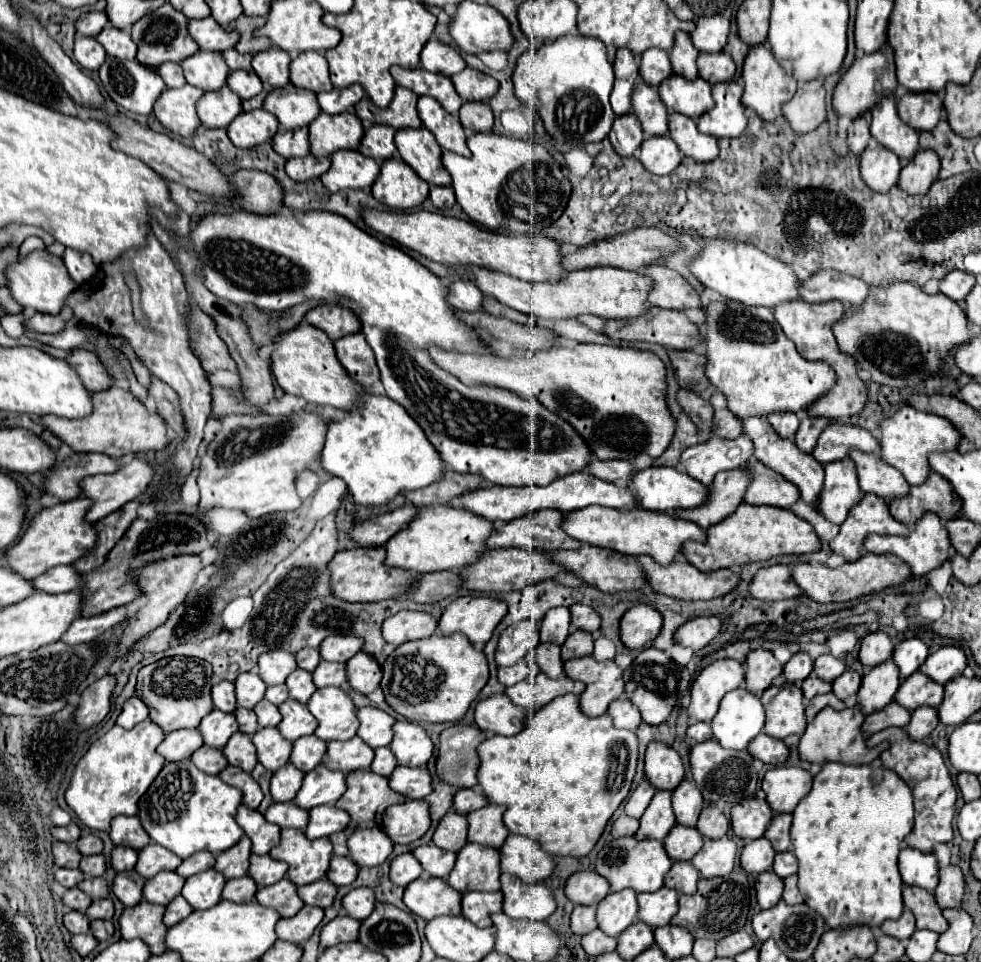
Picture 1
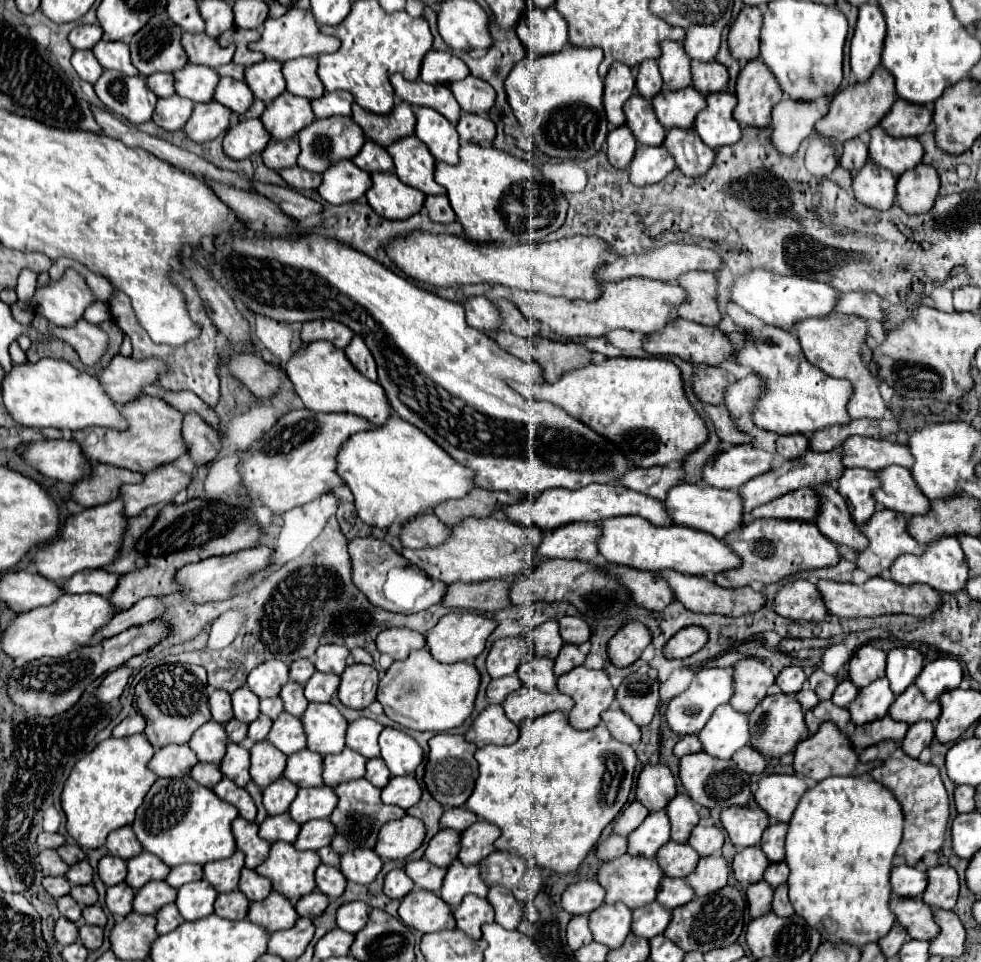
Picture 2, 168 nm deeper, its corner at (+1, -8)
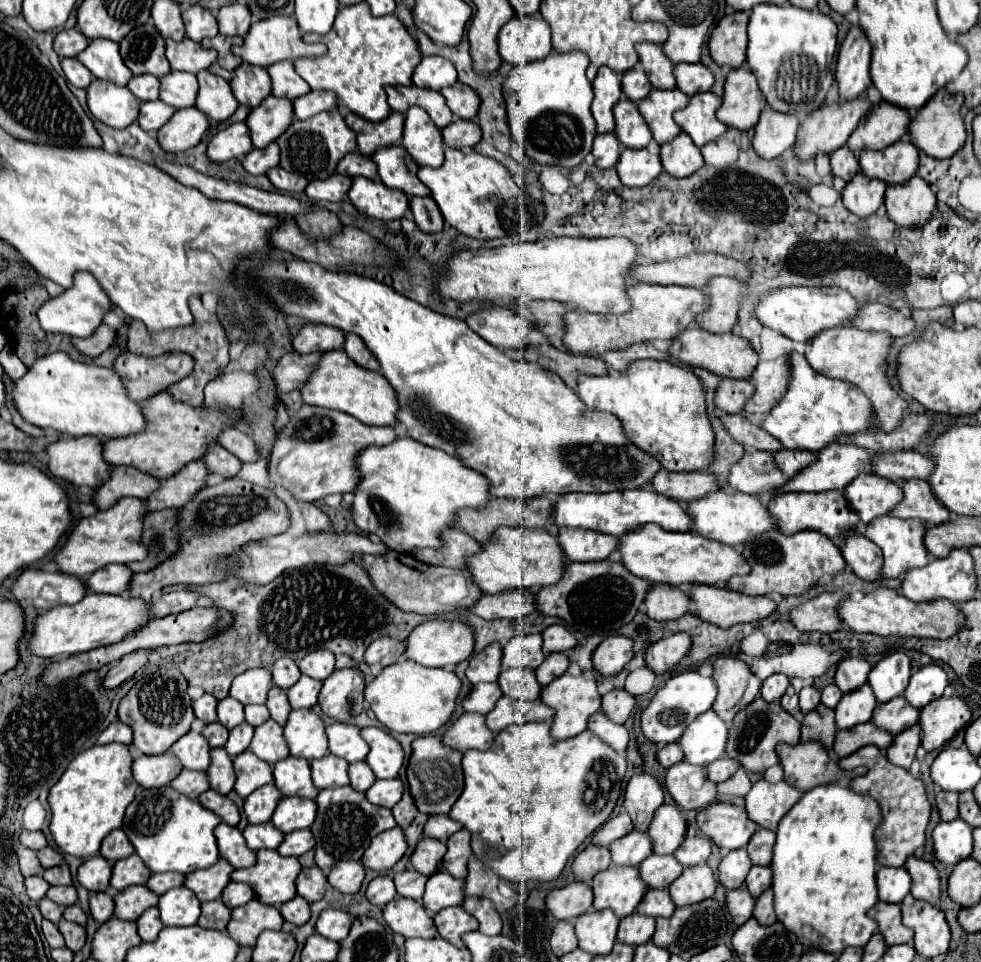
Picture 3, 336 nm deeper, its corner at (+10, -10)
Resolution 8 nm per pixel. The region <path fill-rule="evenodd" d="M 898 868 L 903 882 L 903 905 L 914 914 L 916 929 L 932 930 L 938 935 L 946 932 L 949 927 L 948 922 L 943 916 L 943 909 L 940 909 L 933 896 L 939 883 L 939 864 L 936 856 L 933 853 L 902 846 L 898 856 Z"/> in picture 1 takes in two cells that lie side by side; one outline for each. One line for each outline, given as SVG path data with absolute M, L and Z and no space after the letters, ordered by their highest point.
M902 846L898 868L903 885L918 886L934 893L939 883L939 864L933 853Z
M903 885L902 898L904 908L910 909L915 916L916 929L932 930L938 935L946 932L949 925L933 893L918 886Z

